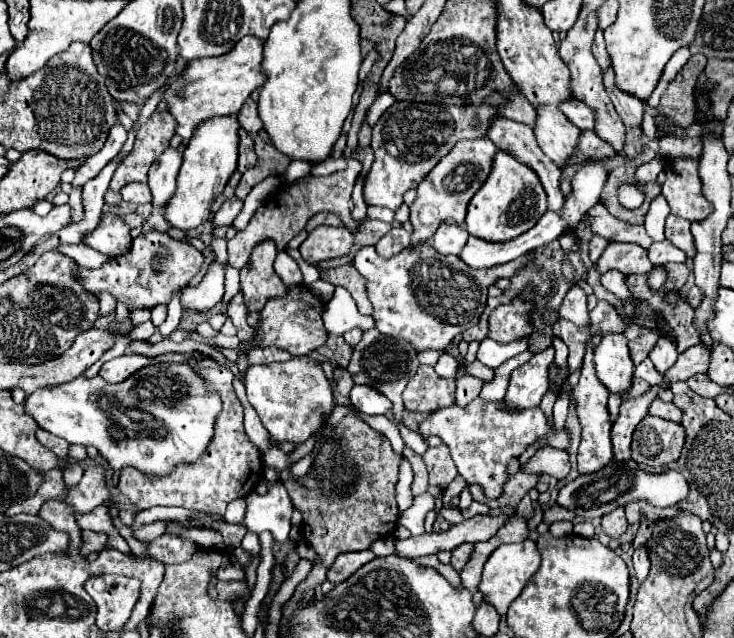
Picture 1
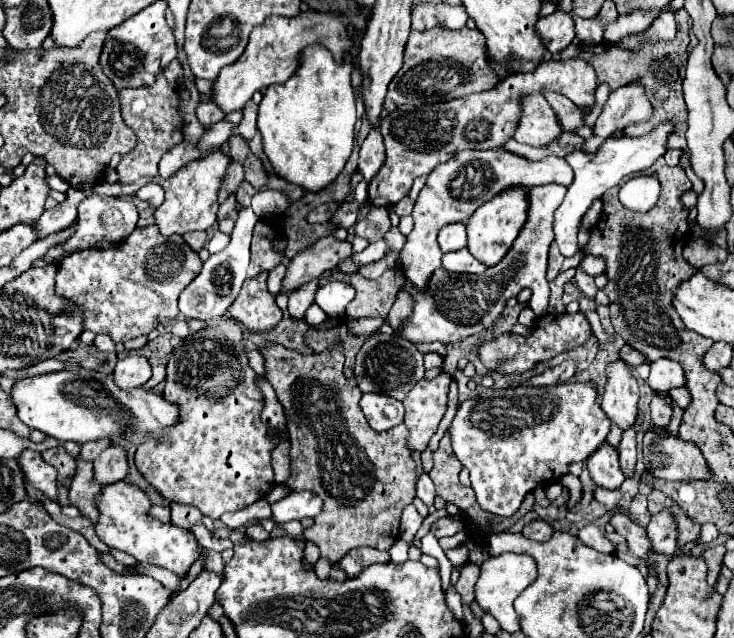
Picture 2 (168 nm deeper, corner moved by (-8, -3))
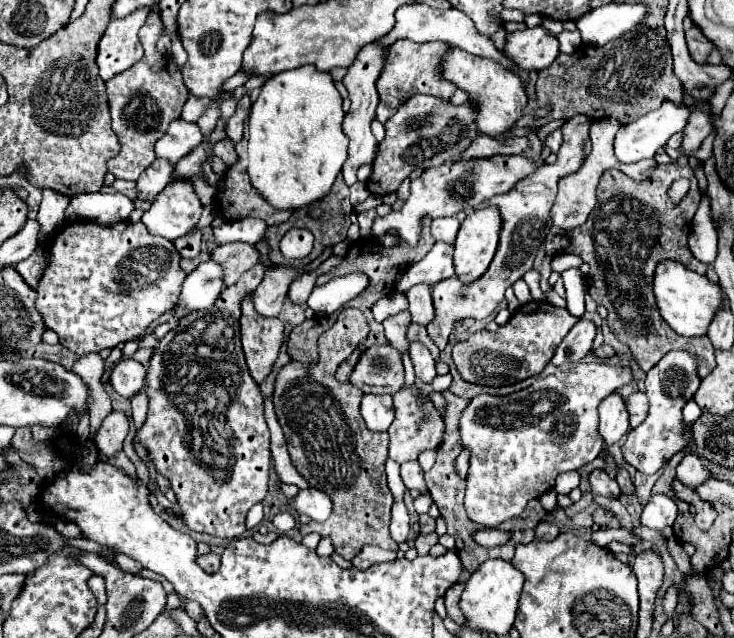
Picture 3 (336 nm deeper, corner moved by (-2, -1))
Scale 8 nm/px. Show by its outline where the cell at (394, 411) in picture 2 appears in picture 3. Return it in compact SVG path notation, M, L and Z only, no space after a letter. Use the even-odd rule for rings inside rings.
M365 394L361 400L361 416L371 432L385 432L395 418L391 396L389 394L379 394L379 396Z

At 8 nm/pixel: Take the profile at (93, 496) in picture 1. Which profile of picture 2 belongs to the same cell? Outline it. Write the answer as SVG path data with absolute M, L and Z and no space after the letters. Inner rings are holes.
M113 442L99 458L93 462L95 466L95 482L105 486L117 482L127 476L127 452L119 442Z

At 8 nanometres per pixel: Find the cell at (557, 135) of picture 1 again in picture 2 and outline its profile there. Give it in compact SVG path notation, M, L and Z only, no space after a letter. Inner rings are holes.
M525 94L521 98L521 108L523 110L513 134L517 142L541 148L563 132L553 108L541 94Z

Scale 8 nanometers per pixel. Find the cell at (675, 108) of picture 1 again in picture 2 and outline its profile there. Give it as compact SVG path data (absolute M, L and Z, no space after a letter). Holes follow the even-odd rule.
M679 8L675 10L675 22L677 22L677 36L671 42L643 42L643 46L635 48L633 52L623 50L623 48L613 48L607 44L571 44L567 46L561 54L555 56L555 60L569 60L569 58L583 58L587 64L595 68L597 74L597 86L599 84L609 84L609 90L617 90L619 86L627 86L631 82L639 82L647 90L647 98L651 98L651 104L657 108L651 120L627 126L625 134L627 136L641 136L647 134L655 128L655 124L675 118L677 116L677 126L675 134L667 140L667 148L681 148L687 150L685 142L685 132L687 132L687 110L685 110L685 100L683 100L683 74L687 66L687 44L689 44L689 34L687 34L687 18L689 14Z

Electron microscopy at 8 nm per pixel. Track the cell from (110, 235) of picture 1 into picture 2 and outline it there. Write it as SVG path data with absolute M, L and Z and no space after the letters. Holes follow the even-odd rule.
M91 192L77 210L77 228L75 234L71 238L67 238L65 242L61 242L59 246L53 246L51 250L47 250L47 254L43 256L43 262L49 266L57 266L67 254L73 254L75 250L87 250L93 246L113 246L119 244L121 238L127 238L135 226L137 226L137 208L135 202L129 198L109 198L97 192Z

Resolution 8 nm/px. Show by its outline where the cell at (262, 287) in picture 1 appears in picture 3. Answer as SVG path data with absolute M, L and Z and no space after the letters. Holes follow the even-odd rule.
M253 294L241 300L241 344L251 376L261 384L269 374L283 344L283 324L279 318L265 318L253 306Z

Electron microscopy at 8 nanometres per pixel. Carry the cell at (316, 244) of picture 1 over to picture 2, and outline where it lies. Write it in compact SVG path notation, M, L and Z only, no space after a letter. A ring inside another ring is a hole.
M333 236L321 238L311 248L303 250L289 262L287 274L283 278L283 290L279 290L279 294L287 294L291 290L297 290L309 280L319 278L323 272L333 270L347 256L351 256L349 242L341 242Z

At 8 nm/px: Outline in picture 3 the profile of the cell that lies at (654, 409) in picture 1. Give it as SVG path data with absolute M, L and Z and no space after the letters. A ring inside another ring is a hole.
M637 392L633 394L627 402L627 410L629 410L629 416L631 416L631 426L639 426L641 422L645 422L647 414L649 414L649 400L643 392Z

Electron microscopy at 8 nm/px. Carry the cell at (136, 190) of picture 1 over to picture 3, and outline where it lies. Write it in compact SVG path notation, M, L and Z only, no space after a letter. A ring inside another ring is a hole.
M155 160L137 180L137 190L145 196L157 196L171 180L173 166L165 164L165 160Z

